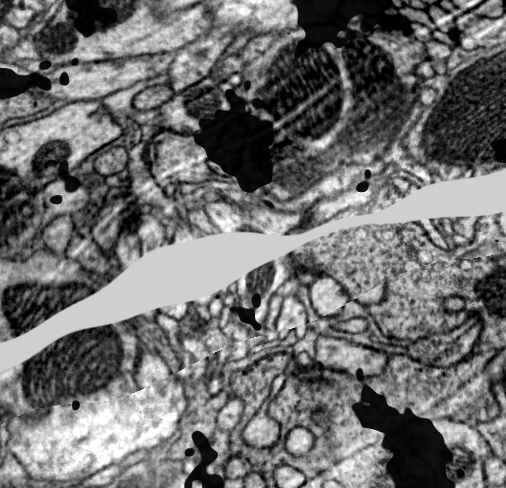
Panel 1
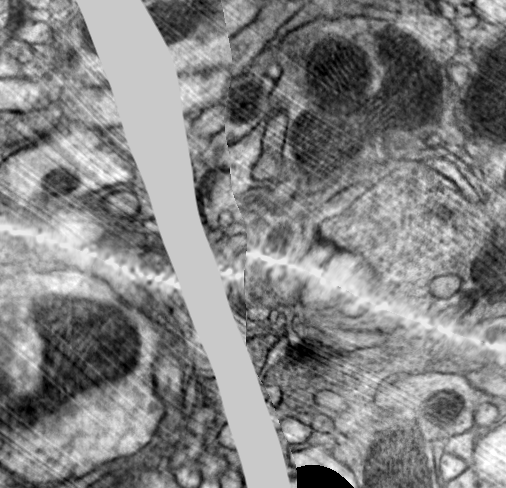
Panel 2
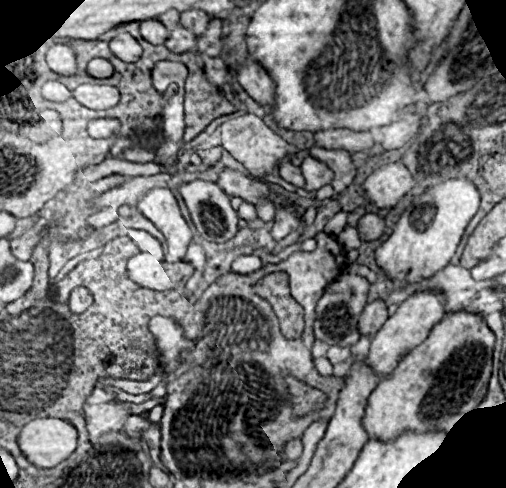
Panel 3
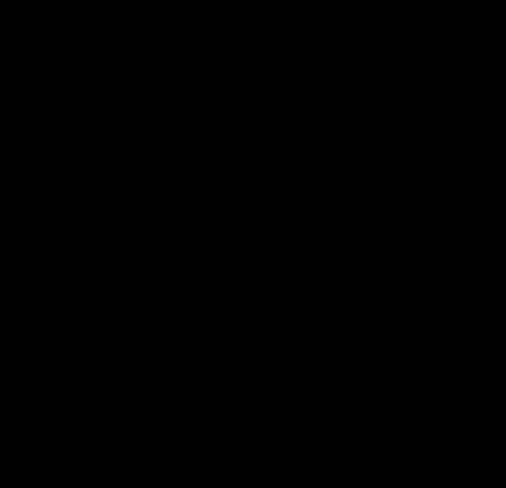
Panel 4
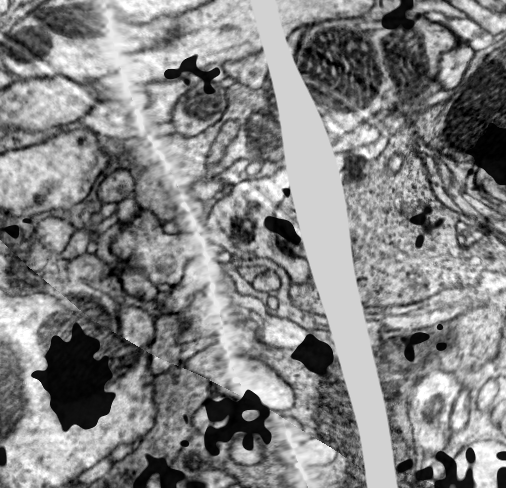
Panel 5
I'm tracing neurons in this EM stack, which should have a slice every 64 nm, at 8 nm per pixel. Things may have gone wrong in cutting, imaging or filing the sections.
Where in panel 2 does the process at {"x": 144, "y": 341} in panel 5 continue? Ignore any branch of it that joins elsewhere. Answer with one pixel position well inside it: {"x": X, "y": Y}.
{"x": 168, "y": 372}

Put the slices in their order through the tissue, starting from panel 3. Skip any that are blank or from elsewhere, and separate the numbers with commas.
3, 2, 1, 5

